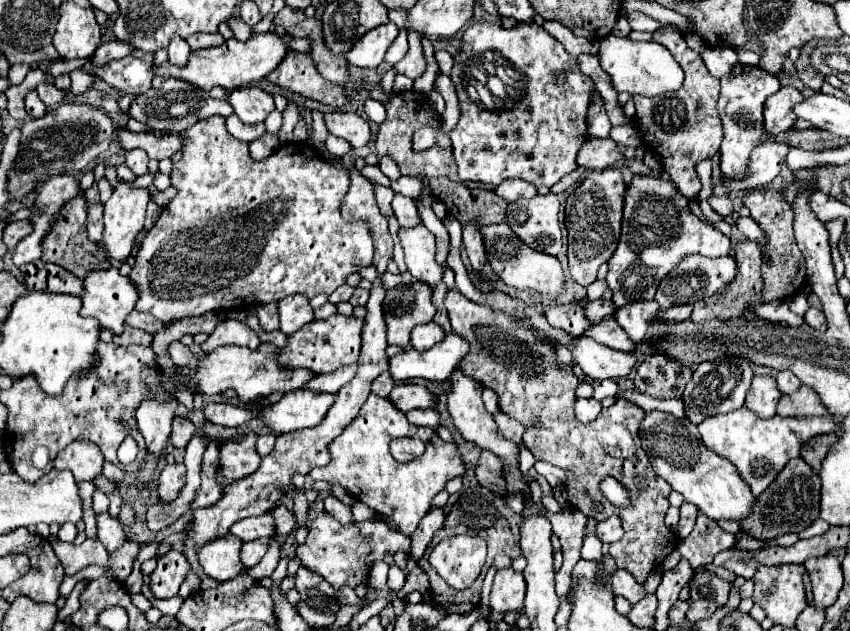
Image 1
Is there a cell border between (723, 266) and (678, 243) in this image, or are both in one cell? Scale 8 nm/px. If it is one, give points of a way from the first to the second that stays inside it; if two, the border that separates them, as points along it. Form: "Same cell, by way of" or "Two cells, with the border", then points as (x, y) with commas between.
Two cells, with the border (655, 300), (656, 291), (660, 283), (688, 255), (698, 254), (713, 258), (733, 256)

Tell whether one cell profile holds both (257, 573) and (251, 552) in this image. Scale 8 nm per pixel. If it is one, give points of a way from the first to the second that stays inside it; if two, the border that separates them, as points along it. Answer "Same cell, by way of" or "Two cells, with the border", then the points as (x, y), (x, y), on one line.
Two cells, with the border (247, 568), (255, 567), (258, 563), (260, 563), (260, 561), (262, 561), (264, 555), (267, 555), (268, 549), (271, 547), (271, 538)

